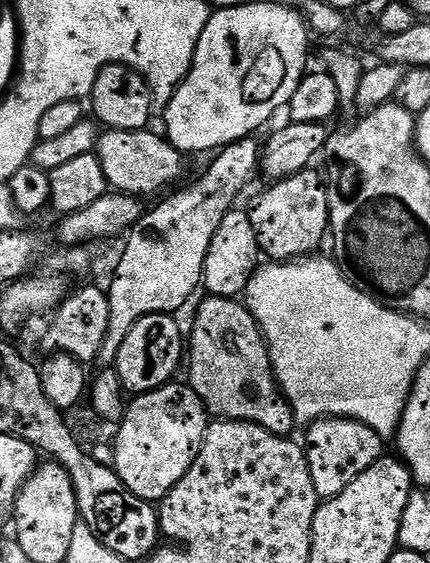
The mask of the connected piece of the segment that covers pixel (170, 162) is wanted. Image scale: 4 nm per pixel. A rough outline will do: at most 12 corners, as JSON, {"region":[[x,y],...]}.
{"region":[[106,129],[96,154],[115,192],[169,192],[184,155],[154,129]]}

